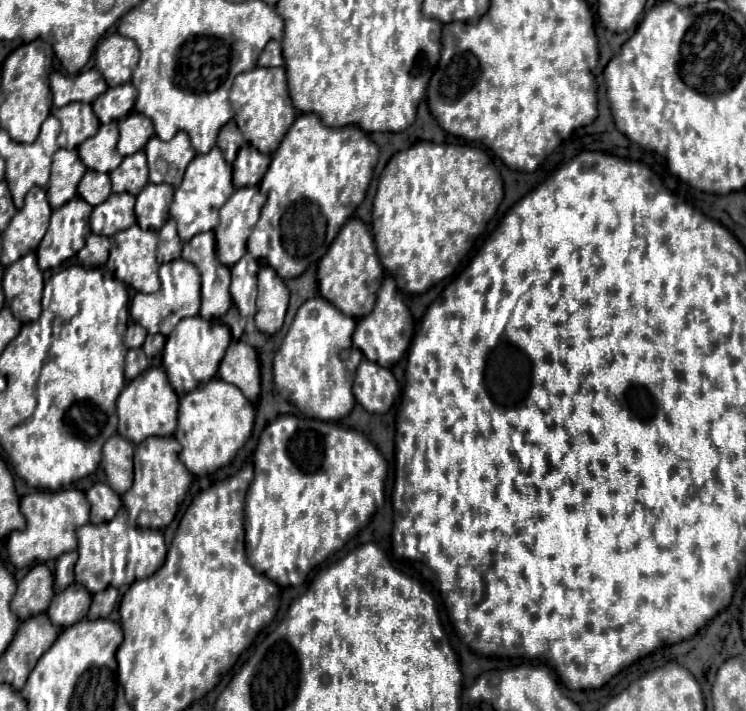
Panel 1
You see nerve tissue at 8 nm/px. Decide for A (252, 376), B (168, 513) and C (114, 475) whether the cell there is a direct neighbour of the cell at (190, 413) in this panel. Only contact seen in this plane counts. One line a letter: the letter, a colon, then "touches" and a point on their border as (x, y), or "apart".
A: touches (235, 386)
B: touches (179, 455)
C: apart

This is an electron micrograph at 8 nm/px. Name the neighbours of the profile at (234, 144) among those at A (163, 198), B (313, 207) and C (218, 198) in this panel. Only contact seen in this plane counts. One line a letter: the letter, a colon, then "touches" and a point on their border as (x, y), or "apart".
A: apart
B: apart
C: touches (223, 155)

